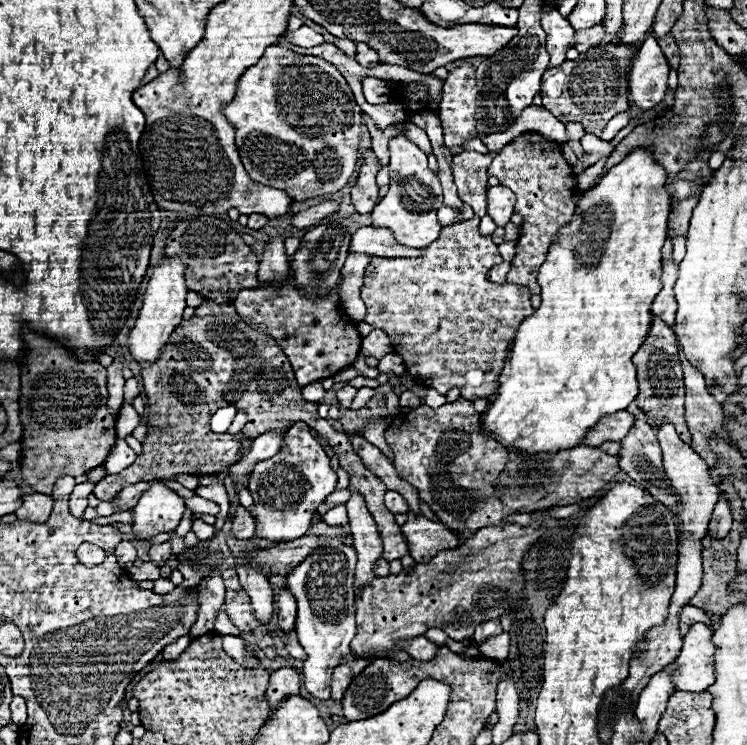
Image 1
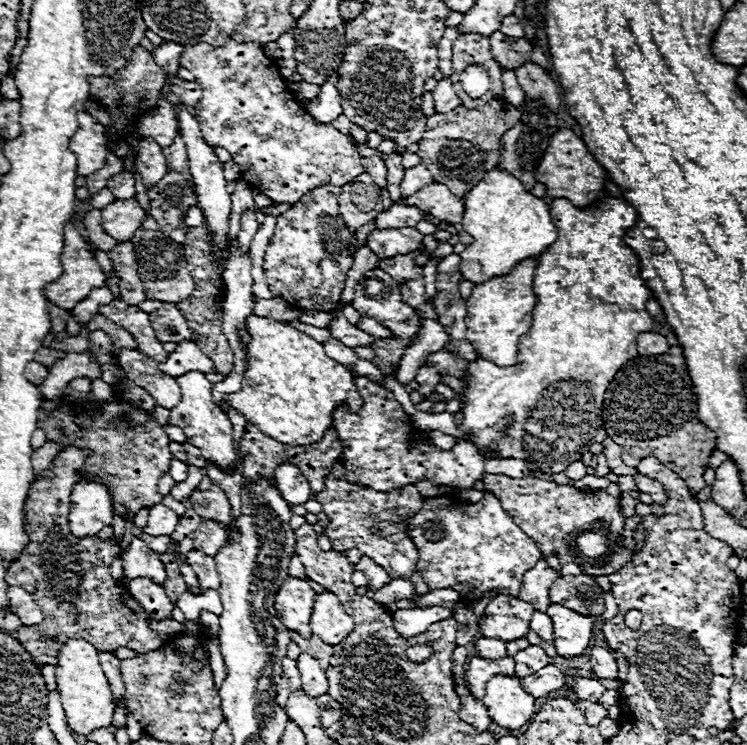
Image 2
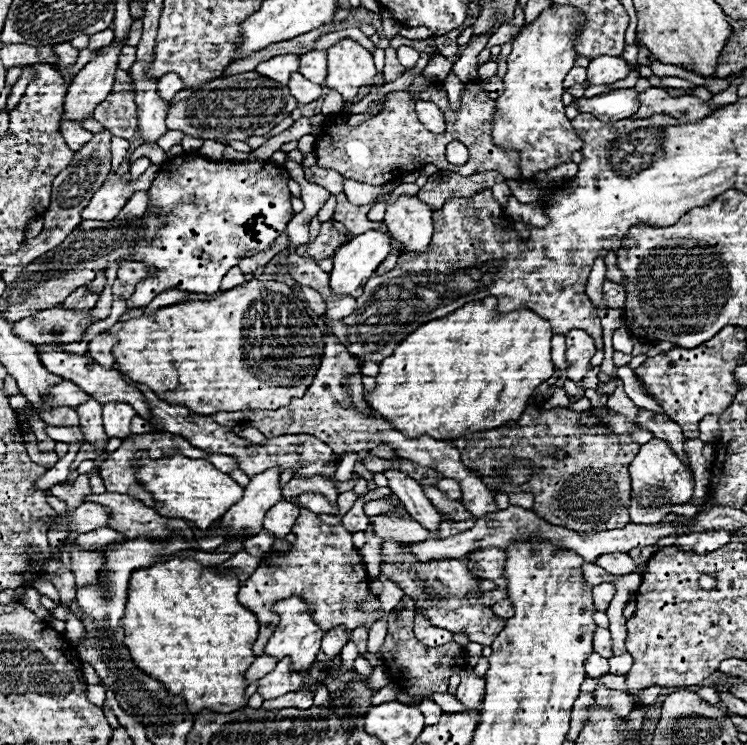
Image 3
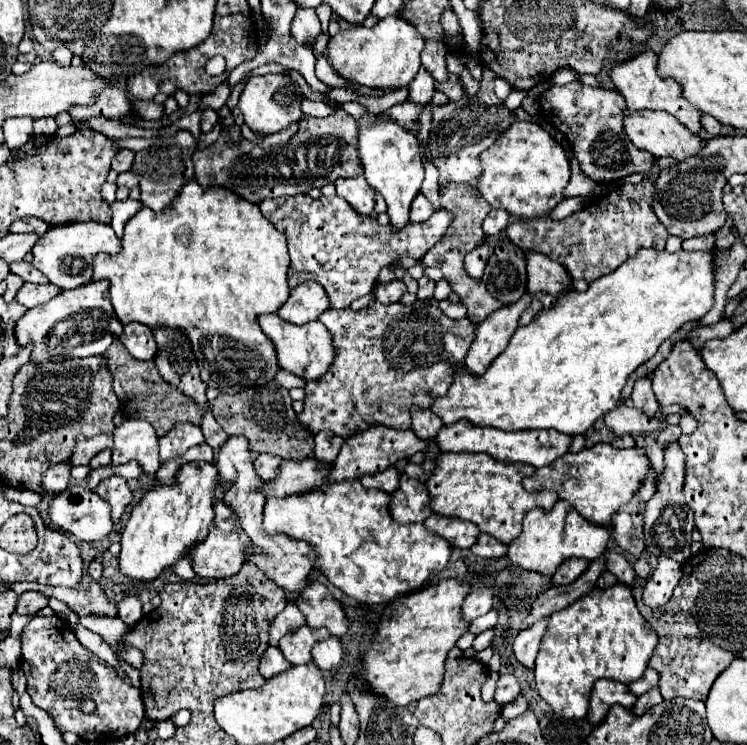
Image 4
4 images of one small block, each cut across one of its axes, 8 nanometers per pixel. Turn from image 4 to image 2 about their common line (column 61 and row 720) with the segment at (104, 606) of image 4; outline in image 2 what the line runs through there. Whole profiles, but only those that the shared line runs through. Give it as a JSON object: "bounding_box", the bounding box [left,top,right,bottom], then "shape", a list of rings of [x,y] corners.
{"bounding_box":[576,700,608,726],"shape":[[[576,700],[576,706],[580,708],[580,712],[584,712],[588,724],[592,724],[592,726],[598,726],[600,720],[604,716],[608,716],[608,712],[600,704],[594,704],[594,702],[588,702],[588,700]]]}

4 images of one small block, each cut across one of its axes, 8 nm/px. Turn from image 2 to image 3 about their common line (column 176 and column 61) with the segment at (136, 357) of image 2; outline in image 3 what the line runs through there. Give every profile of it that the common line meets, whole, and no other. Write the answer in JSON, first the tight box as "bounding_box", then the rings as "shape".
{"bounding_box":[44,380,90,408],"shape":[[[64,380],[62,384],[54,386],[50,390],[50,398],[46,398],[44,408],[52,408],[54,404],[70,404],[70,406],[80,406],[86,400],[90,400],[90,394],[86,394],[82,388],[78,388],[74,382]]]}

